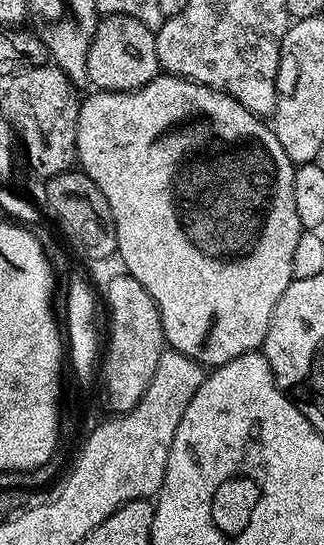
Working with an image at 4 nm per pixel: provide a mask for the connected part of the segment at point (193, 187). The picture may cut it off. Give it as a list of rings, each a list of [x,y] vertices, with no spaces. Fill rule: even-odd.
[[[159,74],[151,82],[135,92],[90,91],[90,96],[80,101],[77,123],[77,164],[80,171],[103,190],[107,206],[111,206],[111,218],[117,235],[116,255],[125,263],[124,271],[135,277],[146,288],[147,294],[155,298],[163,322],[166,345],[179,354],[187,354],[192,360],[210,369],[231,362],[248,352],[258,351],[267,338],[271,326],[271,314],[283,298],[283,290],[295,279],[292,259],[303,229],[299,214],[295,211],[295,186],[291,158],[279,146],[272,127],[262,117],[251,114],[247,106],[235,102],[225,92],[184,80],[181,76]]]

